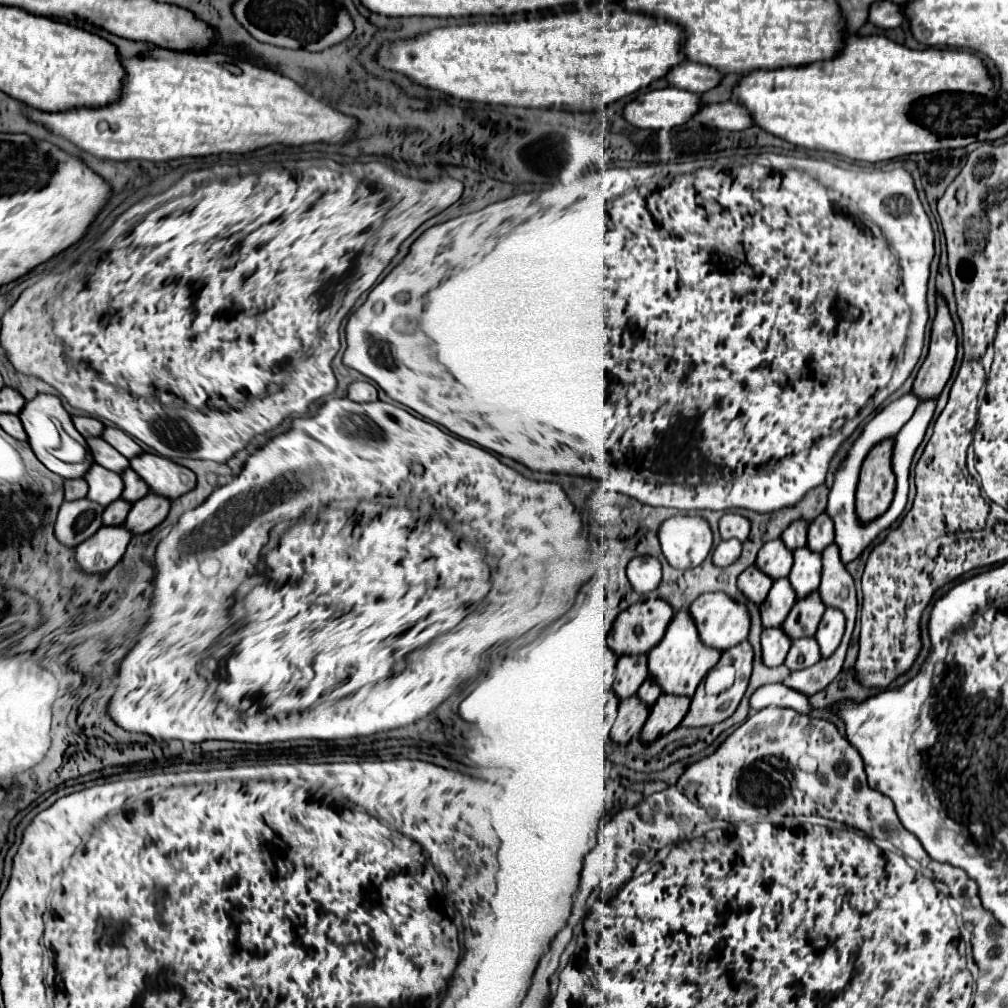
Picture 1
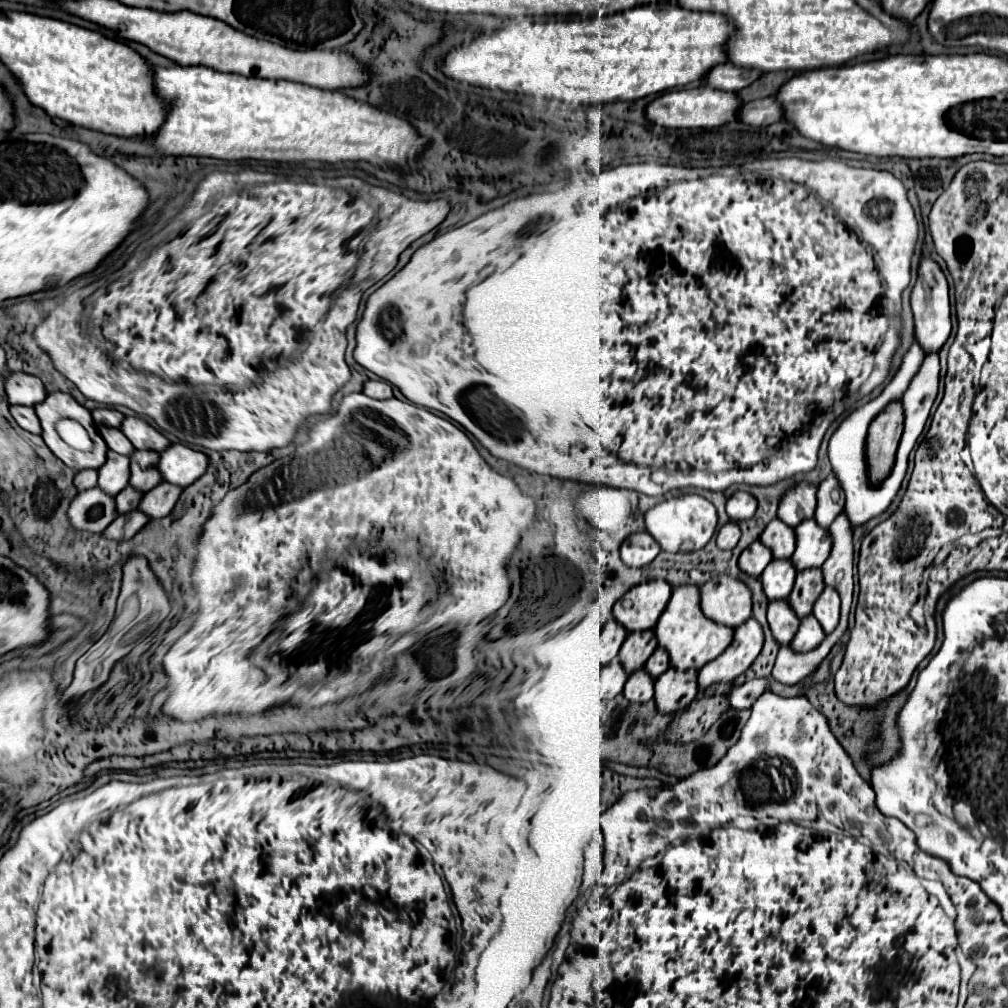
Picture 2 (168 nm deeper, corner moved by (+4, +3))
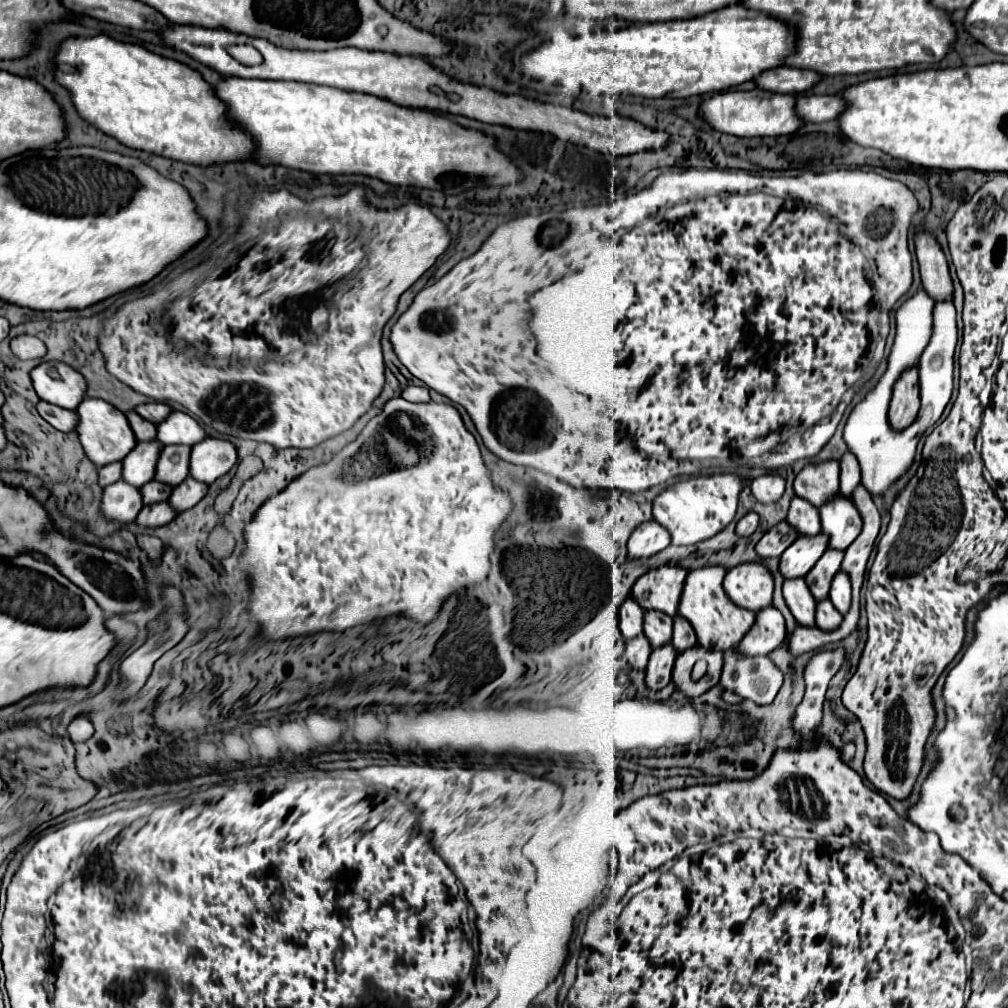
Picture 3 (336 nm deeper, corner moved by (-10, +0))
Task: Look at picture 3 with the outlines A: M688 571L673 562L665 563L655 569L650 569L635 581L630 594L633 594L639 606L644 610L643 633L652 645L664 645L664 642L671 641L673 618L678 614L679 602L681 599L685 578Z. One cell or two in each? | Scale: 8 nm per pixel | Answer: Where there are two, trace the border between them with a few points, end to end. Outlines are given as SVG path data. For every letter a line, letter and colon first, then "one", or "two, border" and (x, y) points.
A: two, border (644, 610), (658, 609), (671, 617)

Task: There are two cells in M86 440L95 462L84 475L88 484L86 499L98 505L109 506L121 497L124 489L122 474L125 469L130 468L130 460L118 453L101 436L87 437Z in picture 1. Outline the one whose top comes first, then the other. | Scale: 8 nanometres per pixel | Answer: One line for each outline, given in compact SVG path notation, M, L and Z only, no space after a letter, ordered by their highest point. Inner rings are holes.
M101 436L87 437L88 450L94 462L109 469L111 472L123 474L125 469L130 468L128 457L122 456L117 449L113 448Z
M94 463L84 478L88 484L86 499L103 506L109 506L113 501L120 499L122 489L124 489L122 474L111 472L102 465Z

